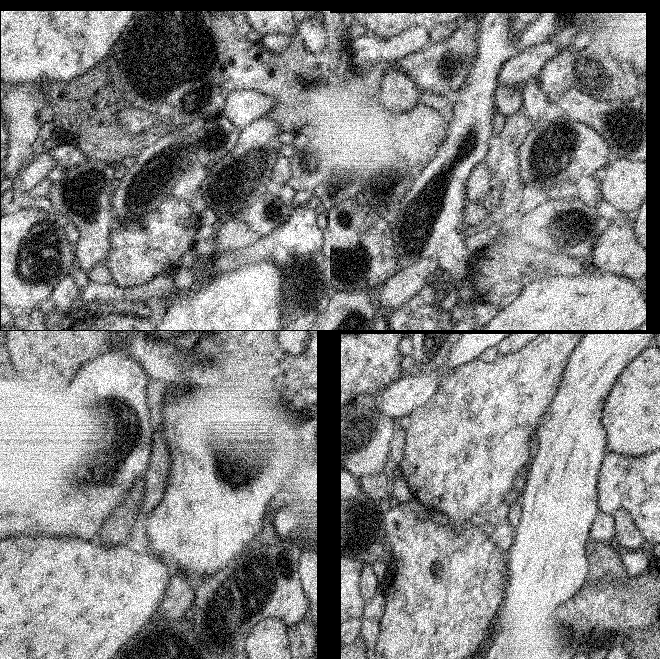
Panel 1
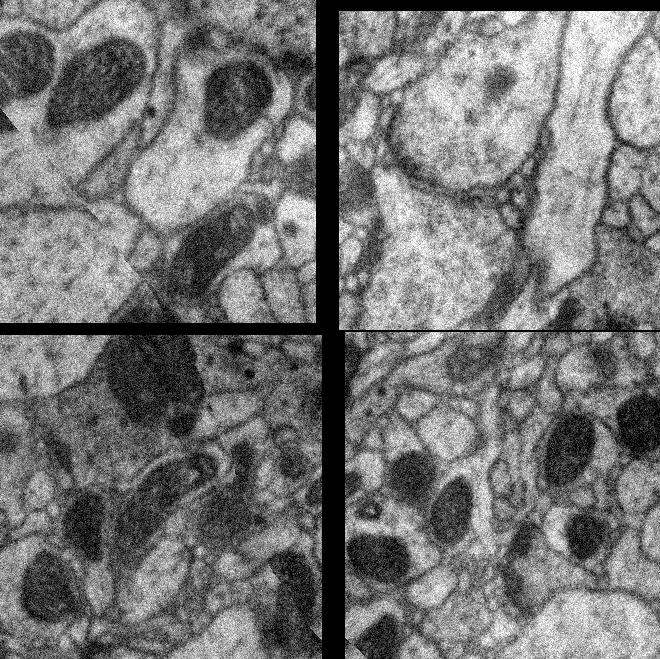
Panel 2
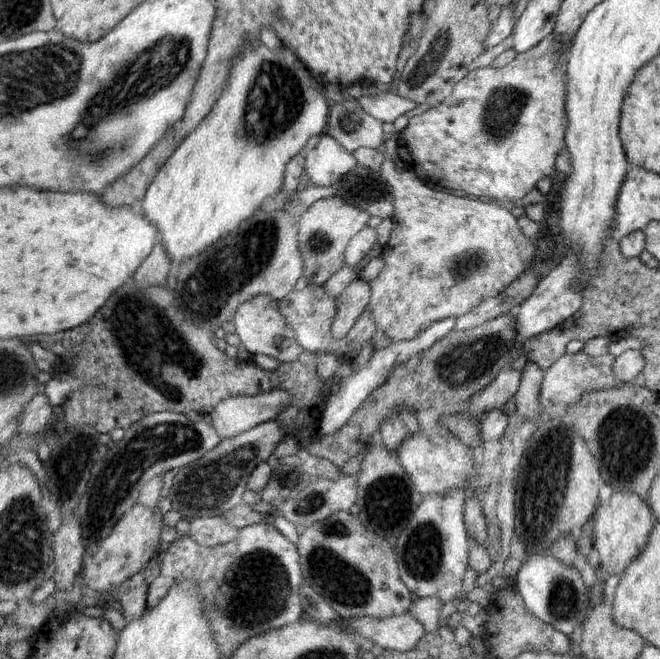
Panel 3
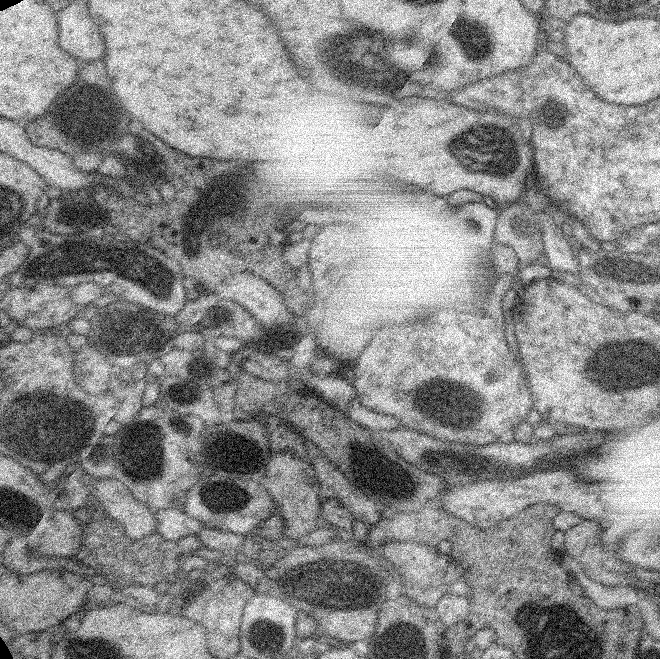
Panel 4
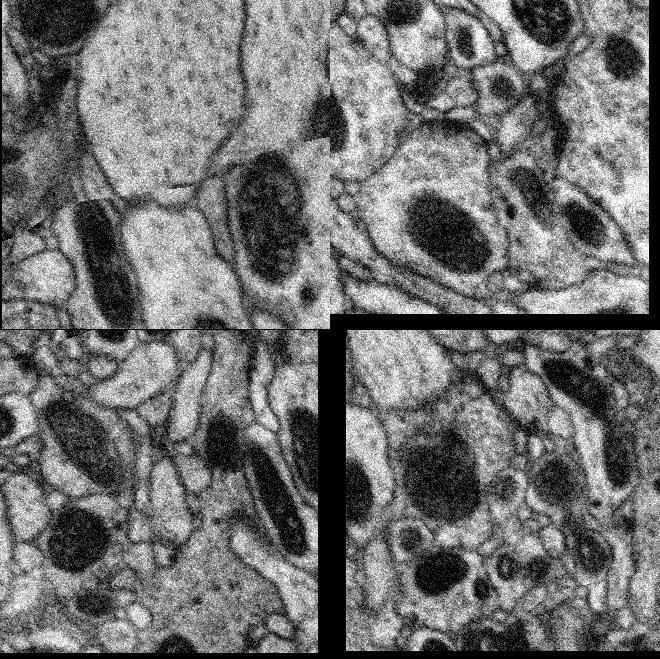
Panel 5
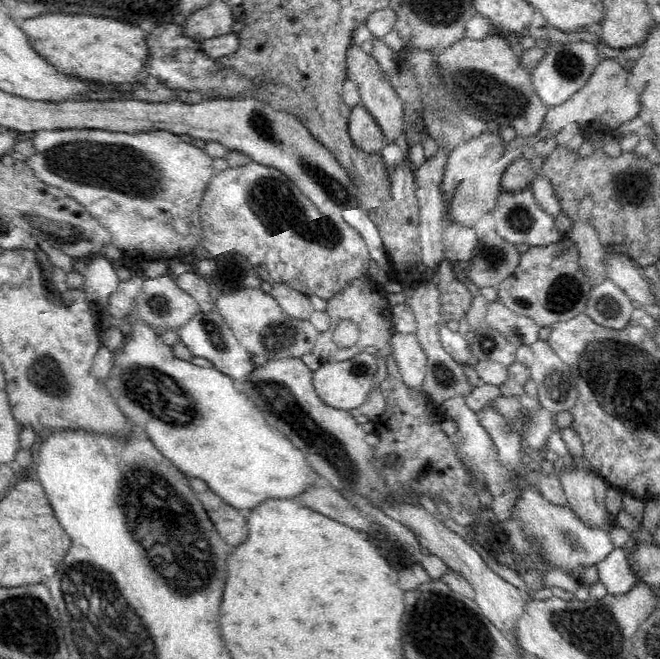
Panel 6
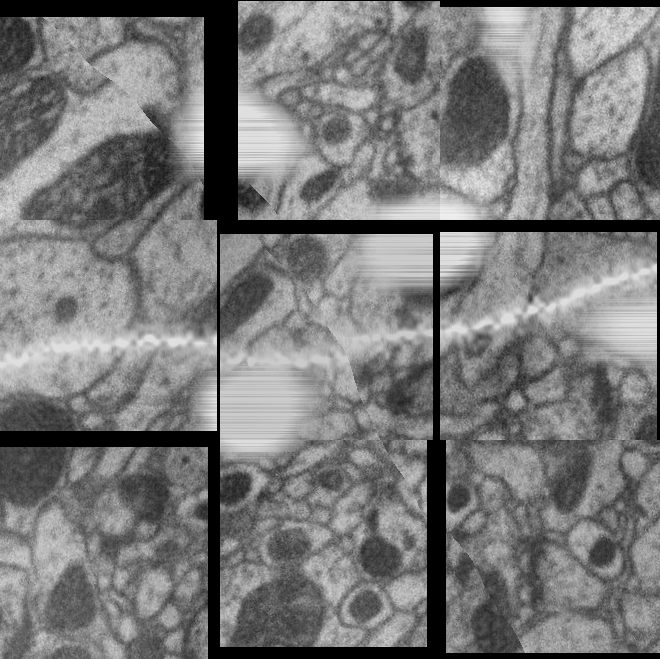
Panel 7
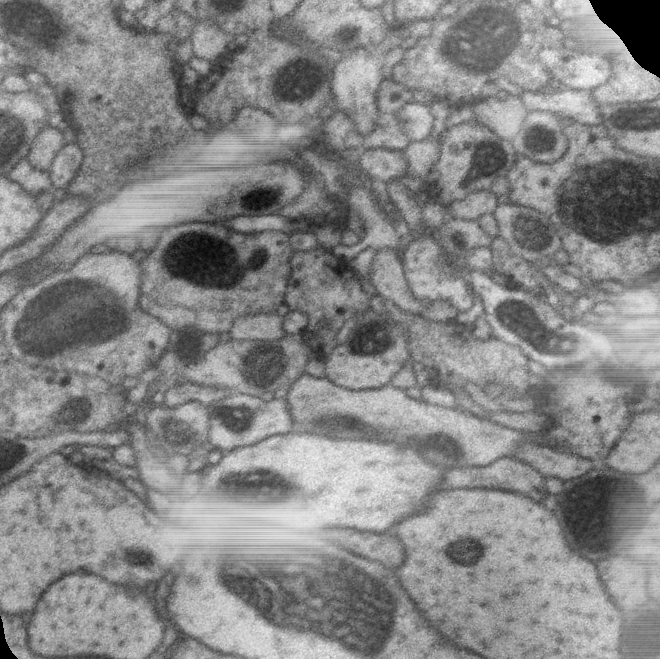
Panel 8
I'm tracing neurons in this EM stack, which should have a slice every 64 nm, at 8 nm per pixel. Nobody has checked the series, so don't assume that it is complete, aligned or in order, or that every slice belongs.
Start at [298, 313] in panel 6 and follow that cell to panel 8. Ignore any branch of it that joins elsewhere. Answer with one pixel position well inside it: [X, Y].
[268, 326]

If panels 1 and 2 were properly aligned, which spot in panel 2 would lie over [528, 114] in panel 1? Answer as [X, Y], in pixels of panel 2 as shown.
[543, 410]

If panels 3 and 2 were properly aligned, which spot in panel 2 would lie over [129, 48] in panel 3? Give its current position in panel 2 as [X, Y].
[95, 46]

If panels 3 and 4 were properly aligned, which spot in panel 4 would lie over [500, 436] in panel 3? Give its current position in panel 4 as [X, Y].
[343, 528]

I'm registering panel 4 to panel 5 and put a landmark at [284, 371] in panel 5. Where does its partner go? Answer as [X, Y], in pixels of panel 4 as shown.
[361, 382]

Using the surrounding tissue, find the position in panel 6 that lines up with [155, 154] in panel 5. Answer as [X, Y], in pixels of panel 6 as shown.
[273, 555]

